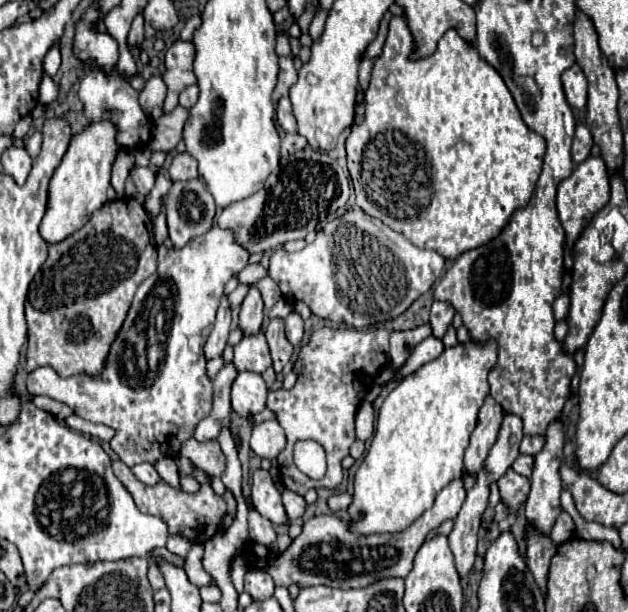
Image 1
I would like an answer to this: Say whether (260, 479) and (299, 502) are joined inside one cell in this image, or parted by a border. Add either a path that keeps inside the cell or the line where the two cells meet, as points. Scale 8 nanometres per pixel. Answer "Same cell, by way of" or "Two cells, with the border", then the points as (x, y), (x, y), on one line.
Two cells, with the border (281, 488), (283, 506), (285, 507), (289, 522)

